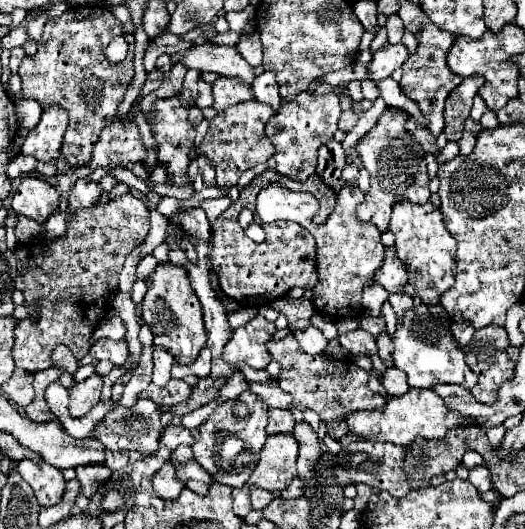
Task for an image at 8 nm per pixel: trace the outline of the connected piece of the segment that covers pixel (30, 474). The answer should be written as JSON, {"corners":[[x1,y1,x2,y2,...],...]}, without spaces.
{"corners":[[22,459,18,463,18,471,22,479,34,489,34,495,42,507,50,507,62,499,64,477,58,467,50,467,46,463,34,463,30,459]]}

